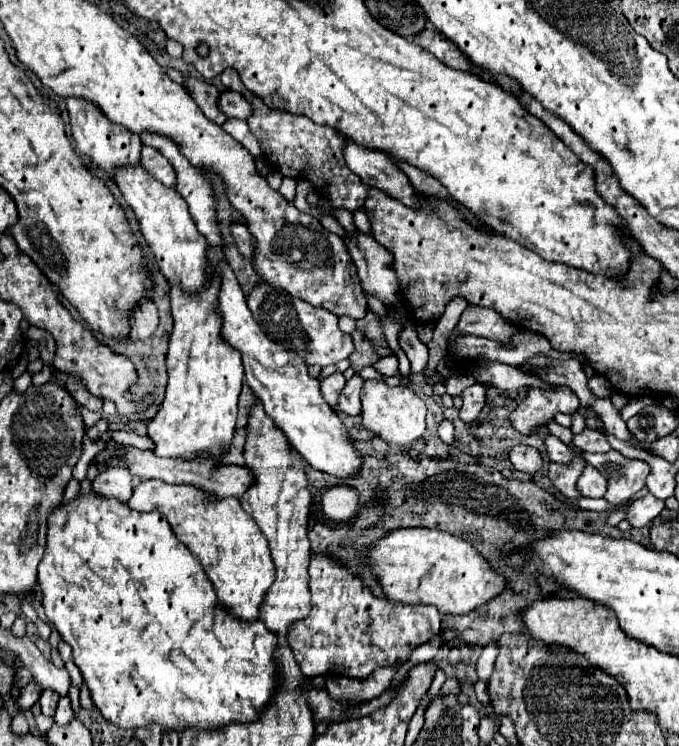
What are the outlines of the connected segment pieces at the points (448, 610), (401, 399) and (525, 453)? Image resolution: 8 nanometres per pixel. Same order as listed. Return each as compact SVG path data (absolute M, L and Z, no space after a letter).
M394 530L370 552L370 564L388 600L438 606L442 614L468 614L506 588L506 578L468 542L438 530Z
M366 380L362 388L362 424L366 430L374 432L386 442L410 444L418 440L426 430L426 404L416 396L412 388L406 386L388 386L382 380Z
M524 444L512 446L508 450L508 460L510 460L510 464L516 470L526 472L526 474L536 474L542 468L542 456L540 456L540 452L536 448L524 446Z

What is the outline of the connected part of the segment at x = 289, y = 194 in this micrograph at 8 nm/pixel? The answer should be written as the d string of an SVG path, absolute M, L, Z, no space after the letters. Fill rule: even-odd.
M284 177L279 193L290 203L293 203L296 195L297 181L294 178Z

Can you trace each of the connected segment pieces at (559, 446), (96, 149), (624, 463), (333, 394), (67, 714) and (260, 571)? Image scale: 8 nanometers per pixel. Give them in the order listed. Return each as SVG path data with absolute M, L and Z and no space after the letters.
M550 436L546 438L546 448L548 448L548 456L550 456L550 462L558 462L558 464L568 464L574 460L570 448L566 444L562 444L556 436Z
M70 96L70 98L66 98L66 106L68 106L68 112L70 112L72 138L76 140L78 150L82 154L86 154L102 170L106 170L108 176L112 176L118 166L140 162L142 144L140 144L138 134L132 134L128 128L122 128L122 126L116 126L114 122L110 122L94 102Z
M610 450L608 454L582 454L582 458L608 480L604 500L612 506L632 500L646 486L646 474L650 468L642 468L642 460L630 460L616 450Z
M340 372L322 380L322 396L332 408L336 408L336 402L338 402L338 396L340 396L344 384L346 384L346 378Z
M64 696L64 698L60 698L60 702L58 702L56 714L54 714L54 722L56 722L56 724L68 724L72 718L74 718L74 710L72 710L72 706L70 706L70 698Z
M144 480L134 488L128 506L138 512L156 510L164 514L176 538L202 562L204 572L218 594L218 604L246 622L254 622L258 618L266 590L274 582L274 562L270 558L266 536L242 510L236 498L214 498L214 494L196 486Z

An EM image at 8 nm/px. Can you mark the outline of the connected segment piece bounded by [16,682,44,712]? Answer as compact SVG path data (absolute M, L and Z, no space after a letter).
M30 682L22 692L20 692L20 698L16 700L16 704L18 704L18 708L22 710L22 712L26 712L26 710L30 710L36 702L38 702L38 698L40 698L40 694L42 694L42 686L40 684L34 684L34 682Z

